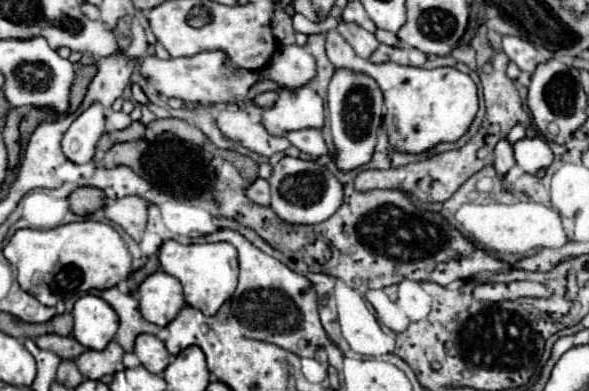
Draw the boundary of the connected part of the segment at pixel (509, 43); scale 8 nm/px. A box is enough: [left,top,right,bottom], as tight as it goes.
[503,36,539,74]

